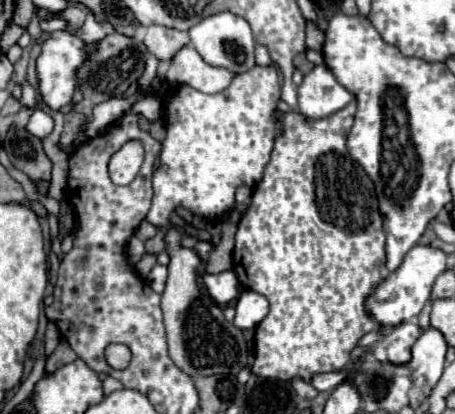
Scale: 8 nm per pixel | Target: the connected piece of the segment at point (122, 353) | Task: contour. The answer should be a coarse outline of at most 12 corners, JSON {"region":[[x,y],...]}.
{"region":[[109,345],[105,359],[113,369],[125,369],[131,353],[125,345]]}

